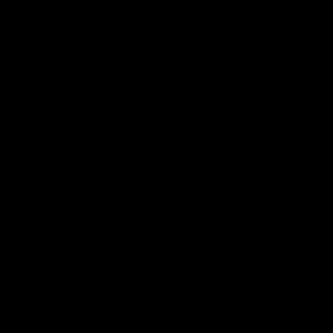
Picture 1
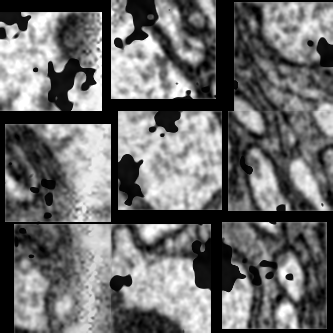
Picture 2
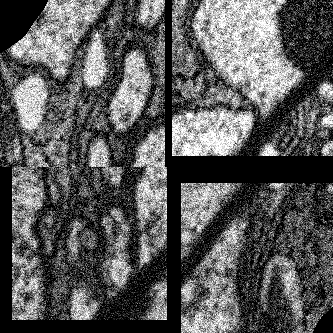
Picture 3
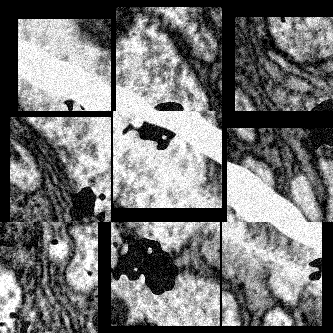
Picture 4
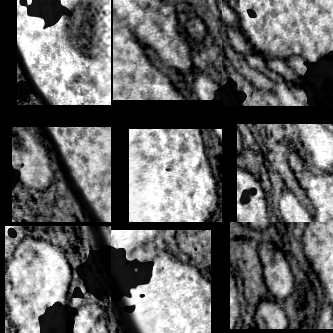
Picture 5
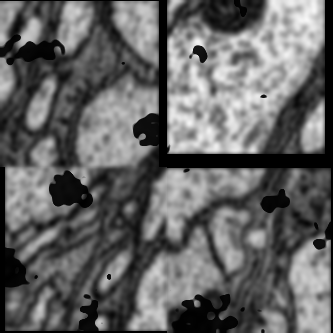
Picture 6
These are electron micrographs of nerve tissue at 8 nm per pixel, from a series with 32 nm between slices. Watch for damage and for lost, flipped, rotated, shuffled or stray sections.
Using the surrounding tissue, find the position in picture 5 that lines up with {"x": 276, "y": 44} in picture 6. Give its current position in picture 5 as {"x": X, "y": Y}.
{"x": 54, "y": 68}

